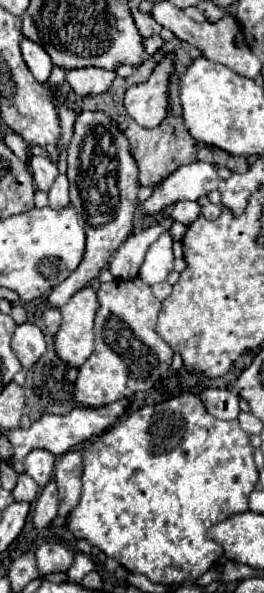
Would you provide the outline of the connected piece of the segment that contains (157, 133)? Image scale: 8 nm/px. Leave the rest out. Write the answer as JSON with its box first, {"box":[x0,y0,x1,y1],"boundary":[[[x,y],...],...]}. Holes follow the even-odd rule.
{"box":[83,38,243,186],"boundary":[[[173,38],[171,42],[165,42],[163,48],[155,56],[151,56],[149,60],[145,60],[141,66],[137,66],[129,78],[115,78],[115,82],[111,84],[111,88],[107,92],[103,92],[99,96],[85,96],[83,98],[83,110],[101,110],[101,112],[105,112],[107,116],[111,116],[117,122],[117,126],[121,128],[121,132],[127,136],[127,140],[131,144],[131,154],[133,154],[133,158],[137,162],[137,168],[139,168],[139,184],[141,186],[157,186],[169,174],[173,174],[179,166],[191,164],[191,162],[211,162],[211,164],[217,164],[217,166],[227,166],[233,172],[243,172],[243,168],[241,168],[241,164],[239,164],[239,160],[235,156],[229,156],[227,152],[223,152],[219,148],[213,148],[213,146],[207,146],[203,142],[193,140],[187,134],[187,130],[183,128],[181,104],[179,104],[179,76],[185,72],[185,68],[189,66],[189,62],[193,58],[197,58],[197,56],[201,56],[201,52],[197,48],[193,48],[187,42],[181,42],[181,40]],[[167,52],[173,52],[173,66],[175,66],[175,70],[173,70],[173,74],[169,78],[169,112],[167,112],[165,120],[157,128],[145,130],[143,126],[139,126],[127,114],[127,110],[123,106],[123,94],[127,92],[127,88],[131,88],[135,84],[147,82],[147,78],[151,76],[151,72],[159,64],[159,60],[163,56],[167,56]]]}

